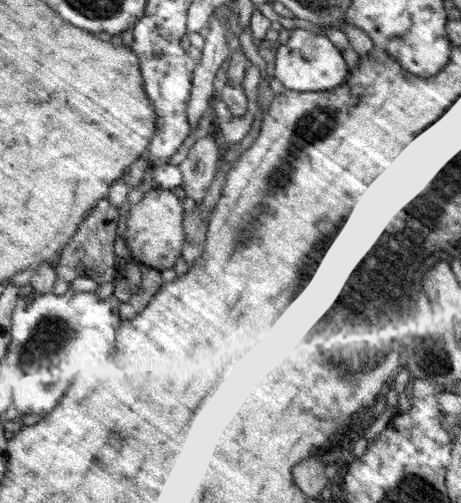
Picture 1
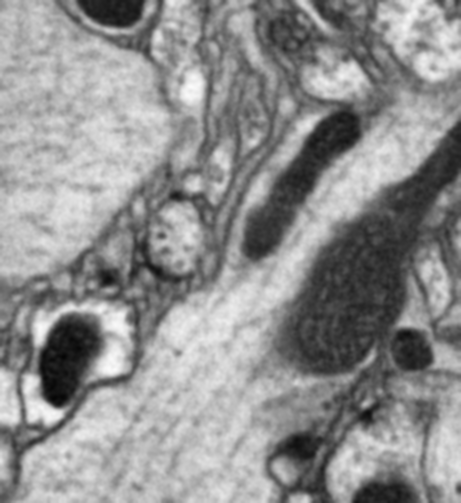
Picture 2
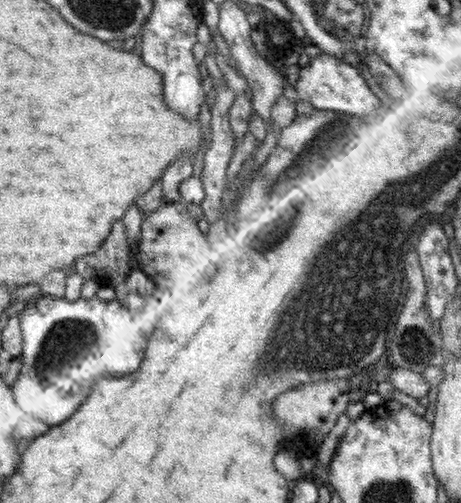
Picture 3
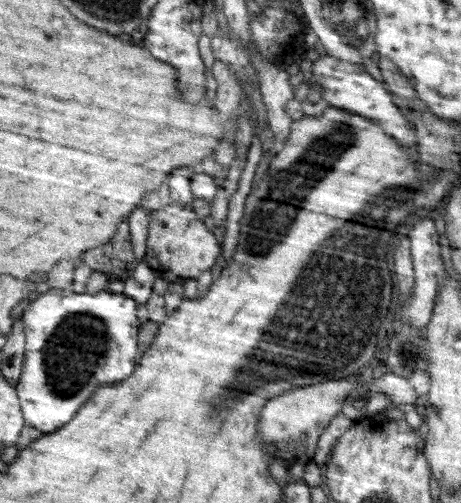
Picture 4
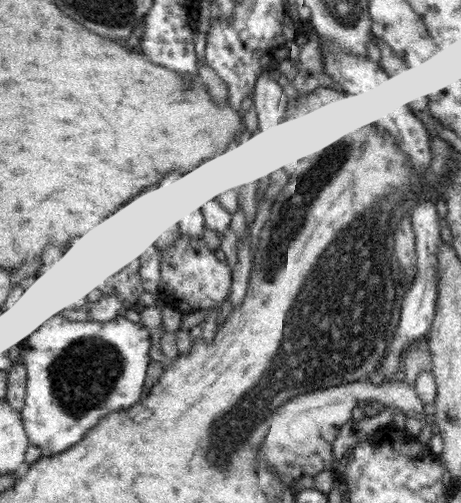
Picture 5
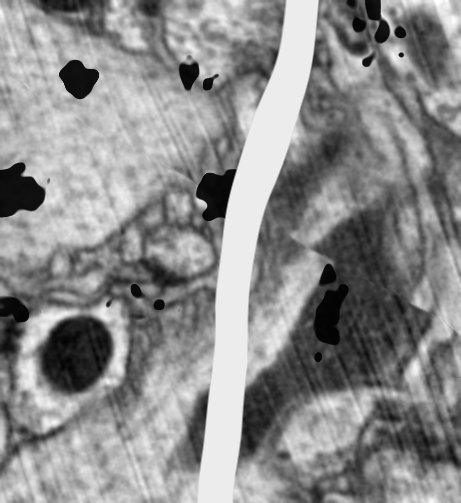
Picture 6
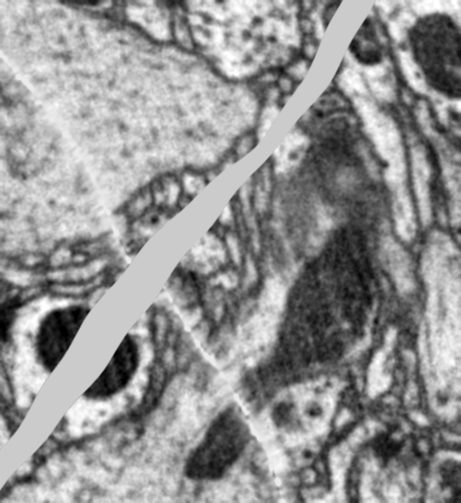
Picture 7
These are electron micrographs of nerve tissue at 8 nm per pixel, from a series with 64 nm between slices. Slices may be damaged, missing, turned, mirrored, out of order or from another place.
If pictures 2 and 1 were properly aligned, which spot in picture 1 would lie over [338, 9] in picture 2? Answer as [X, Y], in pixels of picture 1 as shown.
[317, 0]

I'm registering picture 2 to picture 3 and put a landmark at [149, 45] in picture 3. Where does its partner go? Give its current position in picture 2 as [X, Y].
[155, 40]

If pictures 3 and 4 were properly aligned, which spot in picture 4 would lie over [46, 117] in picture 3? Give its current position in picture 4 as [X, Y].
[52, 112]

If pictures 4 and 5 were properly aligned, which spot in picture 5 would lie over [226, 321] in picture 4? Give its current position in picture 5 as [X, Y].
[237, 350]

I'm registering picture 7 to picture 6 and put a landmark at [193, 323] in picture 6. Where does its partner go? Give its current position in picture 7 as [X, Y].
[210, 323]

